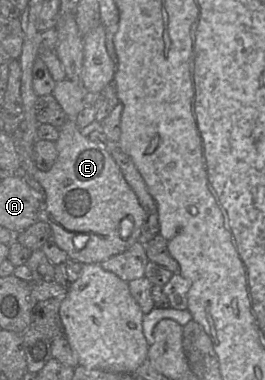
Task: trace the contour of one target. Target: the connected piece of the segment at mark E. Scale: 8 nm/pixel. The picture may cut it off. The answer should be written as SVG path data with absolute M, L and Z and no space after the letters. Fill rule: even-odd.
M68 119L59 128L59 137L55 142L57 159L50 170L39 170L32 157L32 149L20 148L21 174L31 176L40 183L44 190L41 218L52 230L52 240L65 251L71 260L83 264L101 263L112 256L128 250L141 241L145 221L145 211L137 195L125 180L110 149L99 146L82 135L74 119Z

